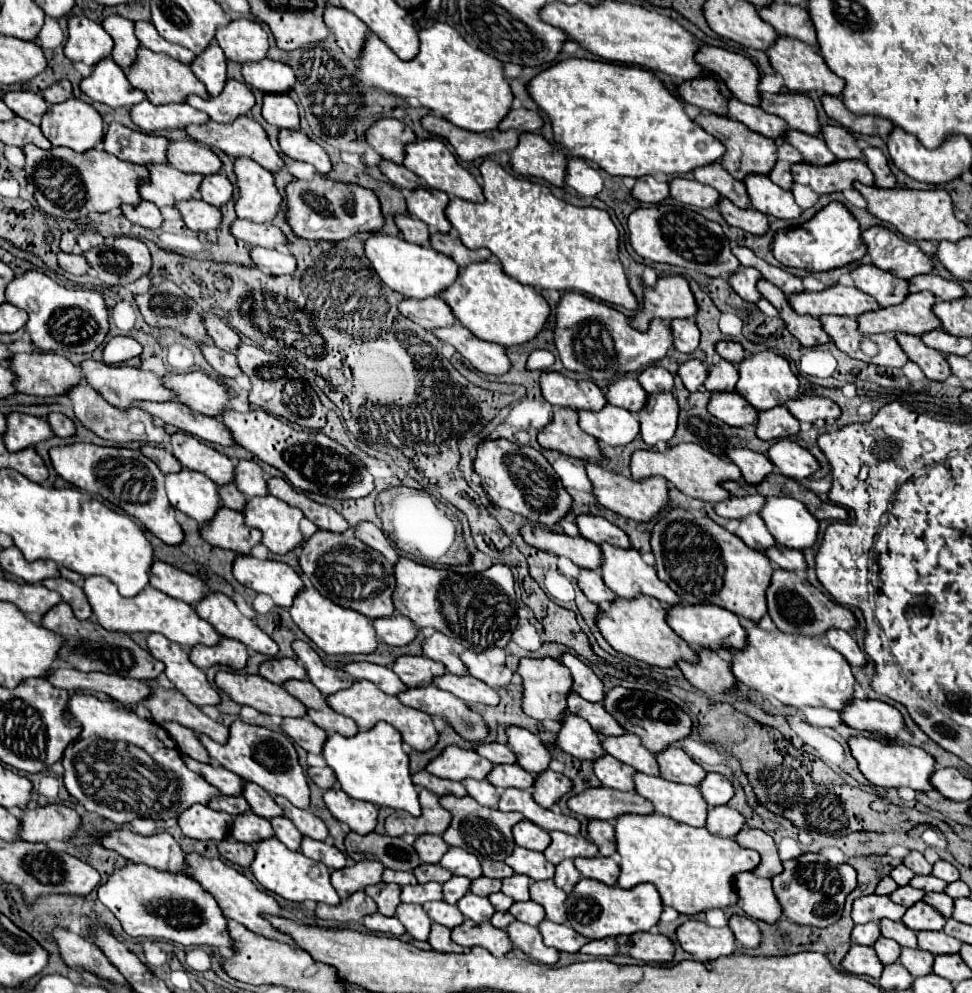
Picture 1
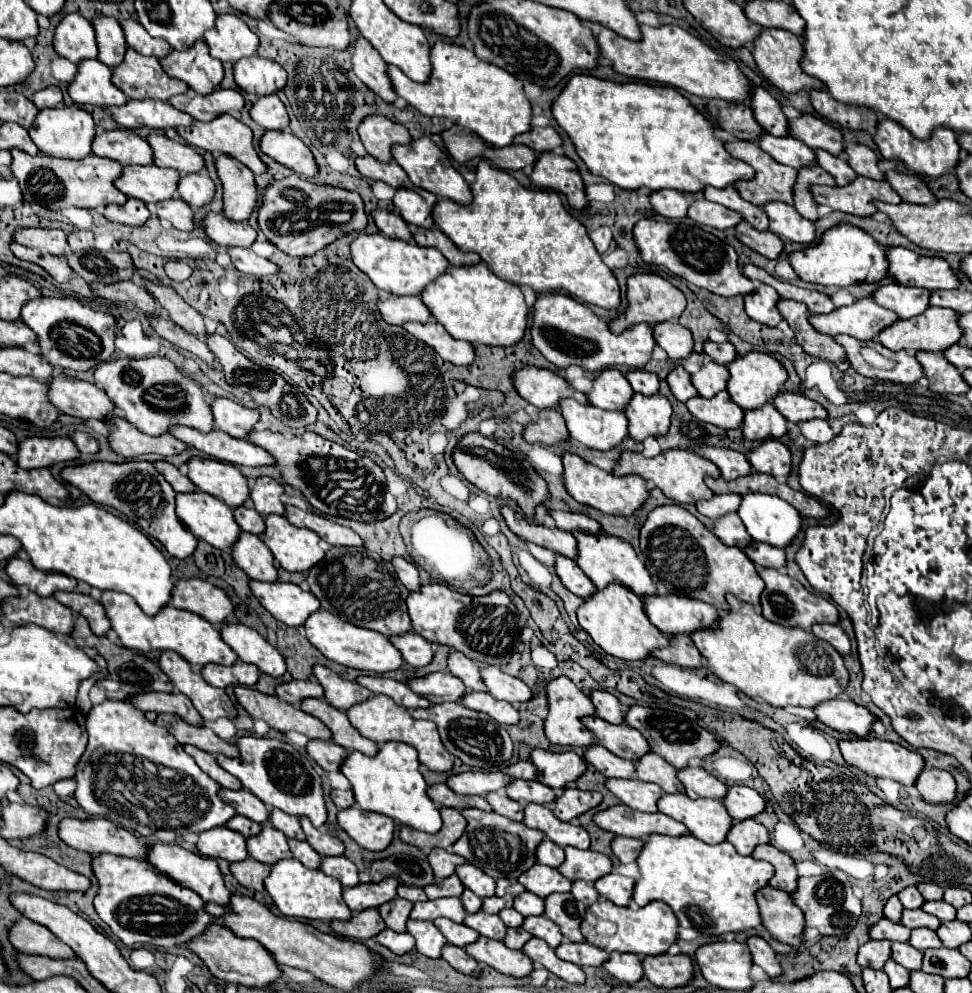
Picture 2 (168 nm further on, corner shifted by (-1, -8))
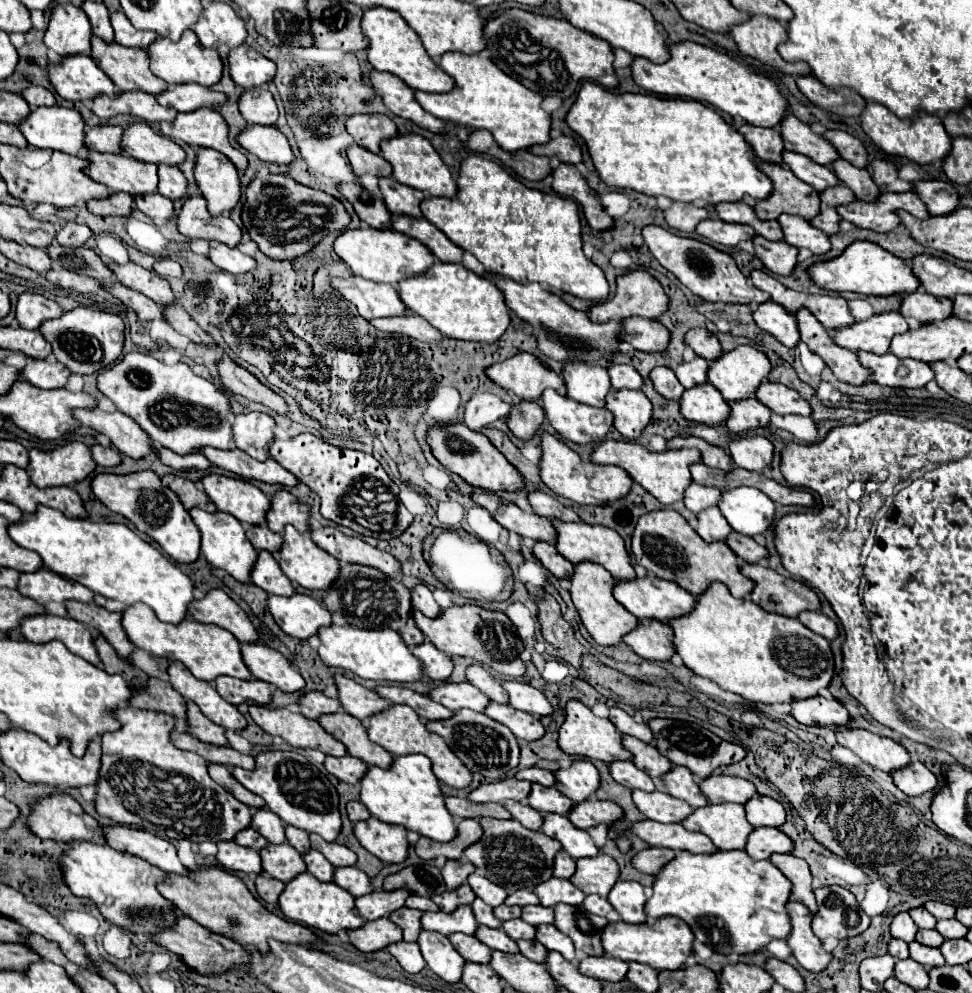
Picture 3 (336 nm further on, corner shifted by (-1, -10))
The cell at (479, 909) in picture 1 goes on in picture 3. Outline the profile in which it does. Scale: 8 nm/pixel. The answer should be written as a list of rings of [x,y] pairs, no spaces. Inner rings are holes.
[[[478,926],[476,930],[476,938],[480,942],[484,942],[488,948],[492,950],[502,950],[502,952],[518,952],[516,942],[502,930],[502,928],[488,928],[488,926]]]

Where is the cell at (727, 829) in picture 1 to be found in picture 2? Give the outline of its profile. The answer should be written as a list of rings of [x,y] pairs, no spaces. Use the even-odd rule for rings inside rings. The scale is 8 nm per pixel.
[[[742,820],[742,822],[736,822],[730,828],[728,842],[734,844],[734,848],[742,856],[750,856],[756,846],[770,842],[770,834],[760,822],[756,822],[756,820]]]

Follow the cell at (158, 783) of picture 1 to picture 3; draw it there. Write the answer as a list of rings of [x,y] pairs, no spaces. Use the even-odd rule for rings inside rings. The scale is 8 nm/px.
[[[128,706],[128,708],[116,708],[112,716],[116,716],[120,728],[116,732],[104,732],[100,738],[102,766],[96,780],[96,798],[94,798],[96,812],[100,816],[106,816],[124,826],[144,828],[146,832],[154,832],[168,840],[188,838],[192,842],[232,840],[234,834],[240,832],[240,828],[248,828],[254,810],[236,800],[228,790],[224,790],[208,776],[204,758],[196,756],[194,752],[180,750],[170,742],[168,736],[174,726],[174,718],[170,714]]]

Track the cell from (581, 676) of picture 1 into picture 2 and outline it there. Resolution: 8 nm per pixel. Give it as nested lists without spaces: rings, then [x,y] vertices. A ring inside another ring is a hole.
[[[596,690],[590,694],[590,700],[596,706],[596,716],[600,716],[610,724],[624,724],[624,712],[622,712],[620,700],[614,694]]]

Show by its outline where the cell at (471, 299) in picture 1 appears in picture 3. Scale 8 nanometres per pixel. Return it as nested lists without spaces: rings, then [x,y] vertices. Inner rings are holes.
[[[436,262],[424,276],[402,280],[398,284],[398,294],[412,312],[426,318],[448,338],[492,344],[500,340],[512,324],[512,310],[504,304],[504,294],[488,278],[476,276],[462,264]]]

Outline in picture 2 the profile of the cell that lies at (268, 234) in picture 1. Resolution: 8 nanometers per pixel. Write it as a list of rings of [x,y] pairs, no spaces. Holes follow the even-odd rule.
[[[206,214],[202,218],[206,238],[210,238],[216,244],[222,246],[240,246],[250,248],[256,240],[256,230],[248,226],[248,222],[232,222],[230,218],[224,218],[224,214]]]

